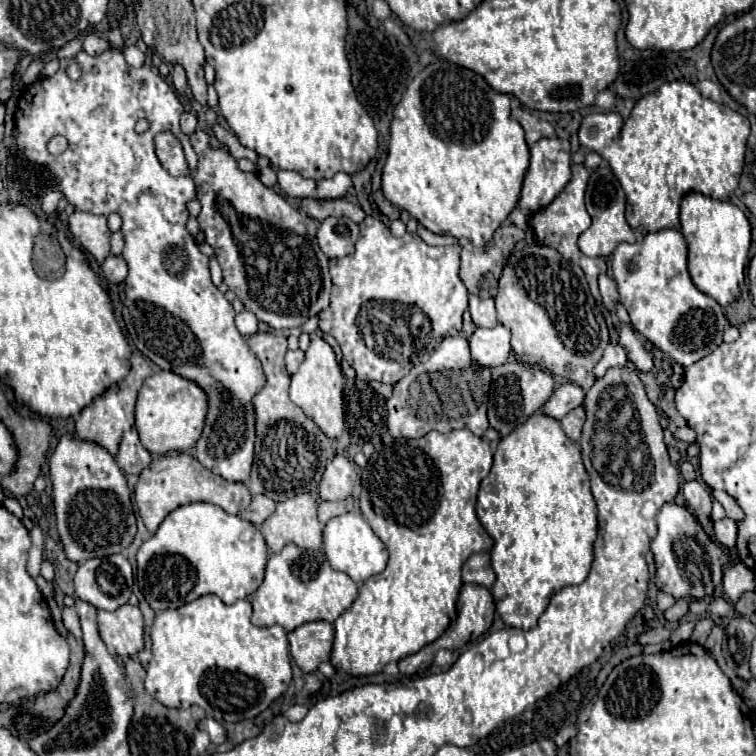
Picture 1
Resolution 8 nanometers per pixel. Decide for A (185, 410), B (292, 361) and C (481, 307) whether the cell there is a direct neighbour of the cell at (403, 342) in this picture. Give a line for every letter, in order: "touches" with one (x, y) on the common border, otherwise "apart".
A: apart
B: apart
C: touches (467, 301)

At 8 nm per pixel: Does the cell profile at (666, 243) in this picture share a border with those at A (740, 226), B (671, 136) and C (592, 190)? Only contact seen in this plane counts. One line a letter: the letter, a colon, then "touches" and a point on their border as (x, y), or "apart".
A: touches (690, 274)
B: touches (665, 229)
C: touches (621, 243)

